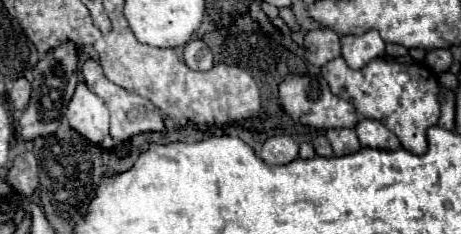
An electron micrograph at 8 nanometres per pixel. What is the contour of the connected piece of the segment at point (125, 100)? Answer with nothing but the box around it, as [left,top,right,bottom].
[82,60,164,142]

